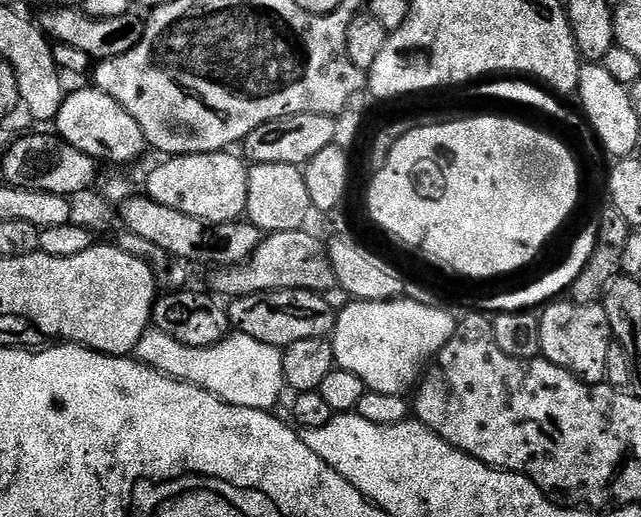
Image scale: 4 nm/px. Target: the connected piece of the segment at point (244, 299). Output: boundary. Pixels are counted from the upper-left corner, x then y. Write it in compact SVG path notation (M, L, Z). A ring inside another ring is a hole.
M282 290L281 292L263 292L239 296L227 305L228 323L236 332L246 334L258 342L266 342L266 346L278 349L289 348L294 342L303 342L305 338L328 338L336 326L337 311L330 306L325 297L319 292L306 290Z

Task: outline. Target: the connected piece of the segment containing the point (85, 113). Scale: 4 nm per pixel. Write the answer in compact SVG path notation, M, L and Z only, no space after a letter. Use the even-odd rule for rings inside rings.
M95 86L69 91L62 102L62 110L58 110L54 127L60 139L97 162L132 164L148 148L142 126L138 126L123 106L110 98L110 94Z

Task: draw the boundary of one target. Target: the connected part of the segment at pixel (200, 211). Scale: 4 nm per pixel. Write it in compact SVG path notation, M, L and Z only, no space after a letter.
M225 150L161 159L161 164L149 174L143 191L154 202L170 206L170 210L179 210L181 214L190 214L190 218L198 218L207 224L228 224L232 220L239 220L246 213L249 165L234 153L235 151Z

